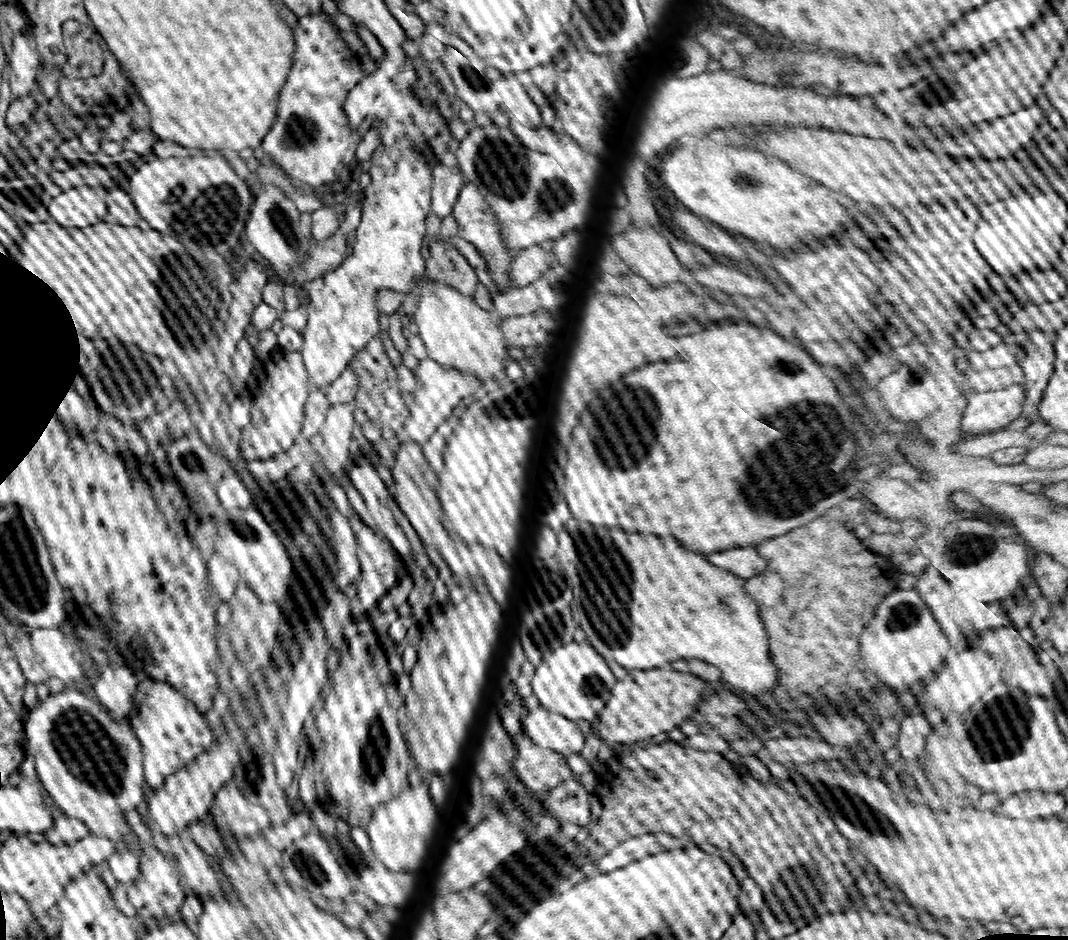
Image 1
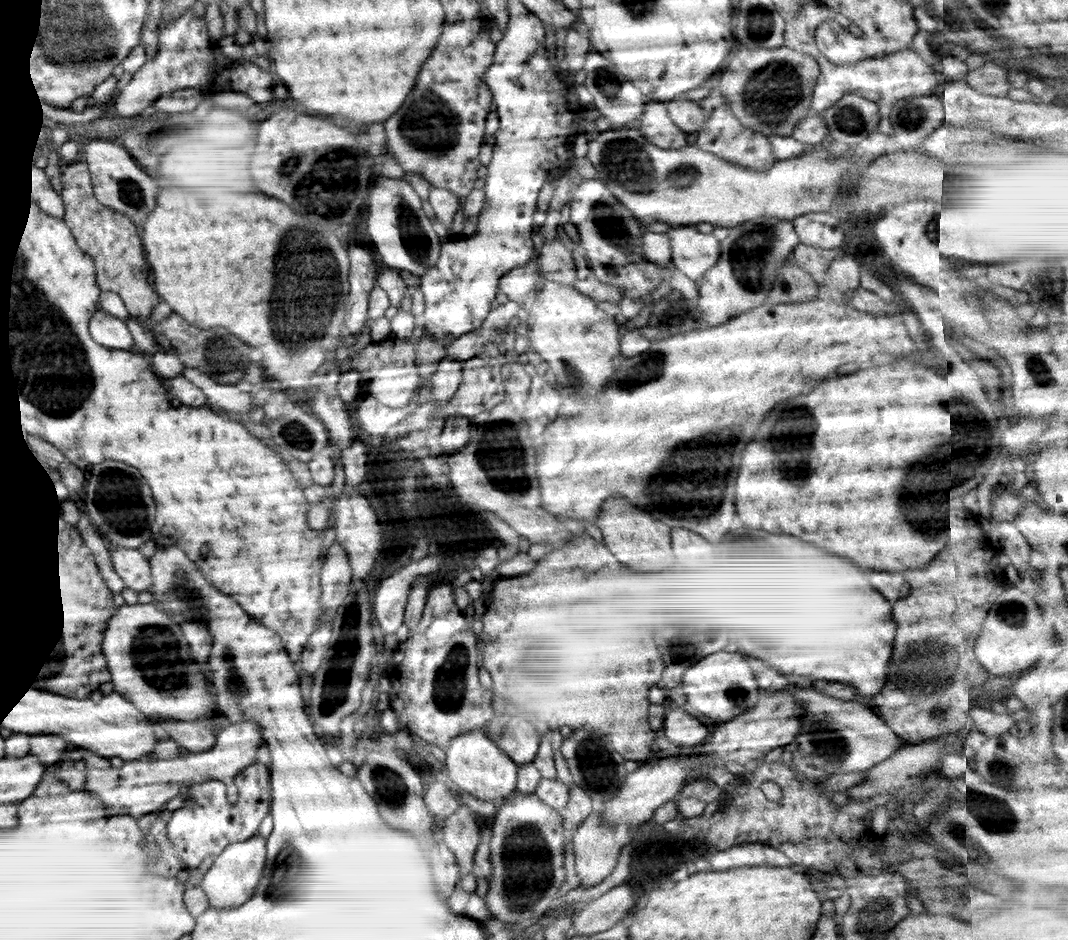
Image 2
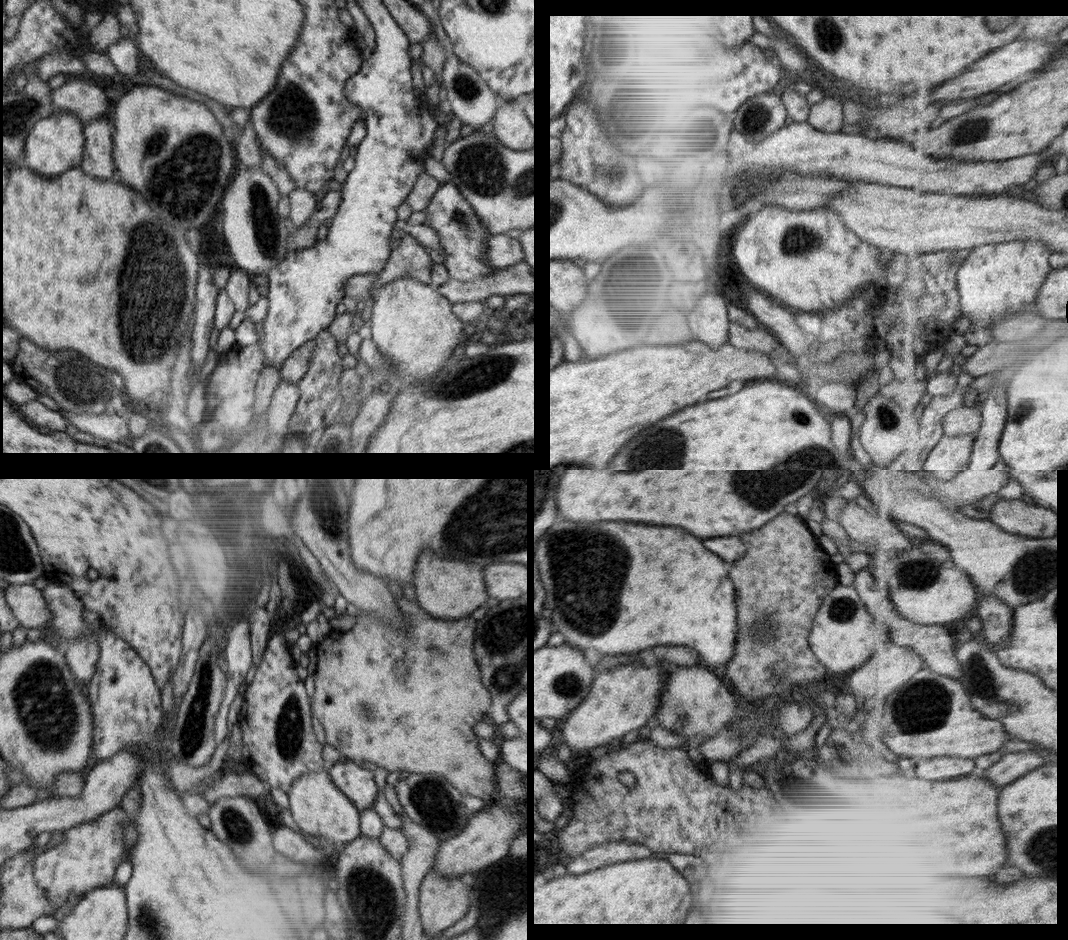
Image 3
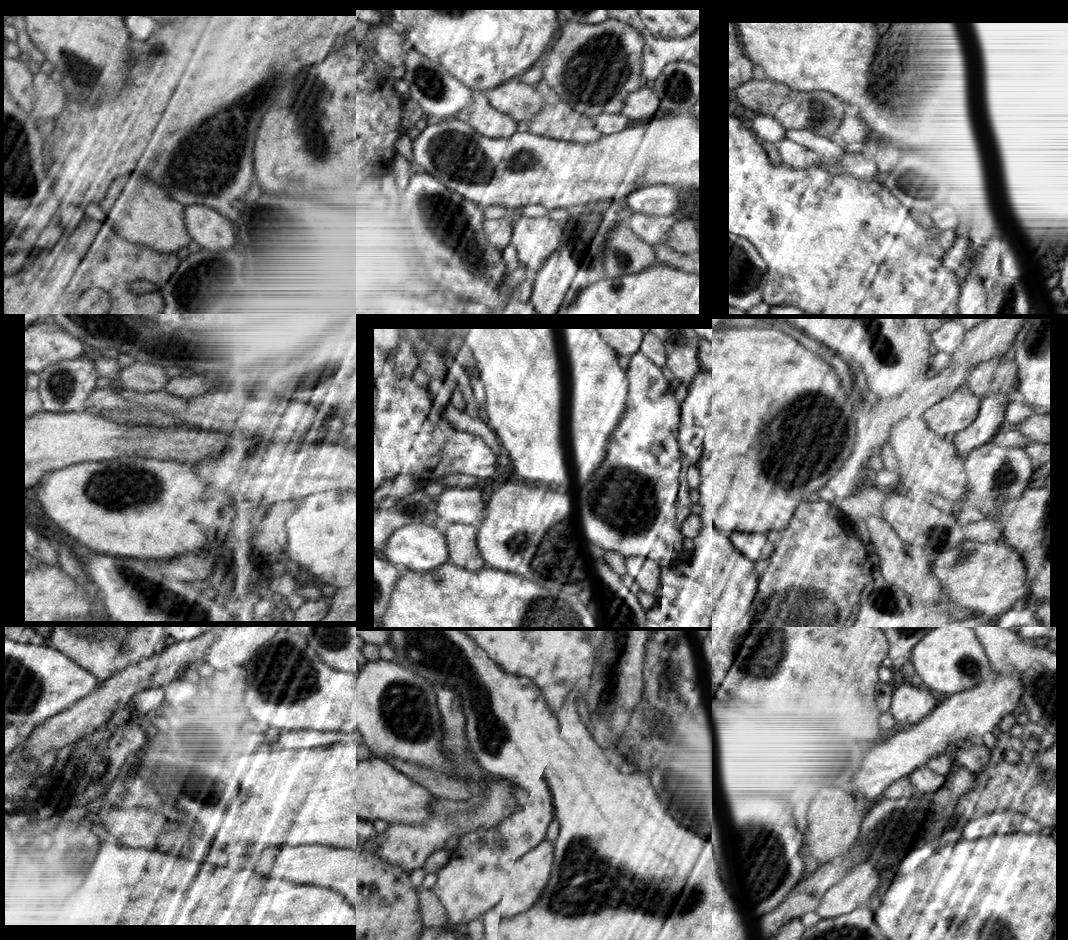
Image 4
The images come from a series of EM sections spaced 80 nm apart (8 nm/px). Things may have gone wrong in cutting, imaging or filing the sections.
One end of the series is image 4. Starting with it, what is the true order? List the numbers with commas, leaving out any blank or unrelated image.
4, 2, 3, 1

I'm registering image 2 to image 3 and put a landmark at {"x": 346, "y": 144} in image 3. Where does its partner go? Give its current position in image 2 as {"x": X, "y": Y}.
{"x": 480, "y": 137}

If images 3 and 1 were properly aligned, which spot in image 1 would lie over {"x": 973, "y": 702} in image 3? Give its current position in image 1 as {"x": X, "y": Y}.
{"x": 1059, "y": 720}

